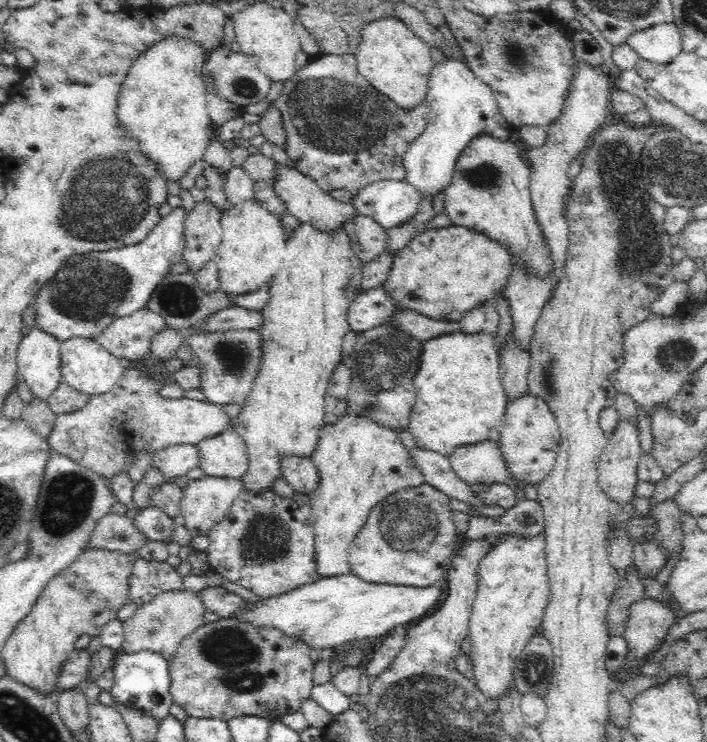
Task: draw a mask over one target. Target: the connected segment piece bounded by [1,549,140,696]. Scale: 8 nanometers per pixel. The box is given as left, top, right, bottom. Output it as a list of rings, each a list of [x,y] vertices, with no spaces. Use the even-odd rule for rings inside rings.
[[[88,549],[79,554],[72,564],[54,575],[39,594],[31,611],[16,625],[14,632],[8,636],[4,644],[1,656],[4,658],[7,674],[42,696],[52,696],[56,682],[60,678],[60,670],[74,650],[77,638],[82,634],[88,634],[90,637],[100,636],[104,625],[109,620],[116,619],[118,610],[130,602],[128,579],[138,556],[140,550],[126,554],[118,551]]]

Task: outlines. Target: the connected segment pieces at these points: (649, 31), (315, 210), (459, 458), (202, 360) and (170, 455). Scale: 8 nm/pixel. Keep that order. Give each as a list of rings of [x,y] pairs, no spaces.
[[[673,22],[645,28],[625,41],[640,59],[656,64],[669,63],[682,52],[680,29]]]
[[[281,163],[275,164],[277,177],[271,184],[277,197],[285,204],[287,211],[295,216],[300,222],[308,222],[314,228],[328,234],[333,233],[336,229],[346,228],[351,235],[351,225],[353,220],[358,216],[351,200],[341,202],[334,199],[328,192],[321,189],[311,177],[303,175],[298,169],[292,169]]]
[[[492,439],[459,446],[448,457],[456,476],[466,484],[507,484],[513,486],[500,445]]]
[[[196,328],[181,330],[184,342],[191,346],[193,356],[199,358],[201,384],[199,389],[208,402],[215,405],[240,405],[244,402],[256,376],[261,361],[259,330],[235,329],[228,332],[201,332]]]
[[[178,444],[152,454],[152,465],[169,480],[184,476],[188,470],[199,463],[199,452],[196,445]]]

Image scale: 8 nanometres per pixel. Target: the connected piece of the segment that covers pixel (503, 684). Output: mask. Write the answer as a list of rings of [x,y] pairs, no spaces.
[[[545,532],[538,536],[522,538],[508,536],[503,542],[493,545],[478,567],[477,594],[471,610],[469,633],[472,649],[469,663],[472,664],[474,680],[484,696],[499,700],[508,692],[513,680],[515,660],[530,642],[530,639],[540,633],[544,609],[548,602],[549,584],[547,564],[545,559]]]

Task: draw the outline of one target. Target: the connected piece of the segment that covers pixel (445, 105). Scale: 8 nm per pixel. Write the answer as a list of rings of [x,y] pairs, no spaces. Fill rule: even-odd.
[[[464,56],[447,58],[443,63],[432,66],[425,101],[431,108],[428,124],[422,134],[409,144],[403,156],[406,169],[403,181],[411,184],[421,194],[421,203],[409,221],[386,230],[387,250],[394,255],[398,255],[415,236],[422,234],[422,226],[437,215],[432,209],[432,199],[450,184],[458,156],[470,144],[470,140],[484,134],[498,140],[508,140],[512,131],[510,123],[501,115],[492,89],[471,71]]]

